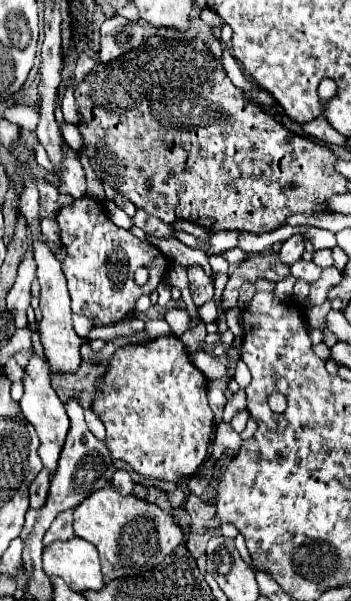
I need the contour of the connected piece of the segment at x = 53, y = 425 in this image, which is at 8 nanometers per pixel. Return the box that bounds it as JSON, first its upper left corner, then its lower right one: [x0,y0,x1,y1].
[19,355,69,473]

